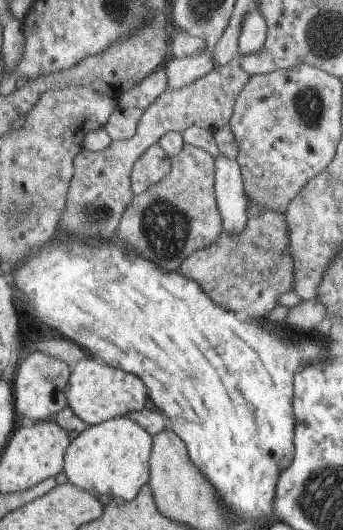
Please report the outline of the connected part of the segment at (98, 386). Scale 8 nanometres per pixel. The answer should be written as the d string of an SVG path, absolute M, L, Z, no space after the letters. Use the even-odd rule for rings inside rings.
M91 355L77 363L77 367L71 373L71 385L67 387L69 407L91 427L115 419L119 415L129 417L131 411L143 411L147 407L147 397L147 387L143 385L139 375L129 373L121 367L111 367L109 363L95 359Z

